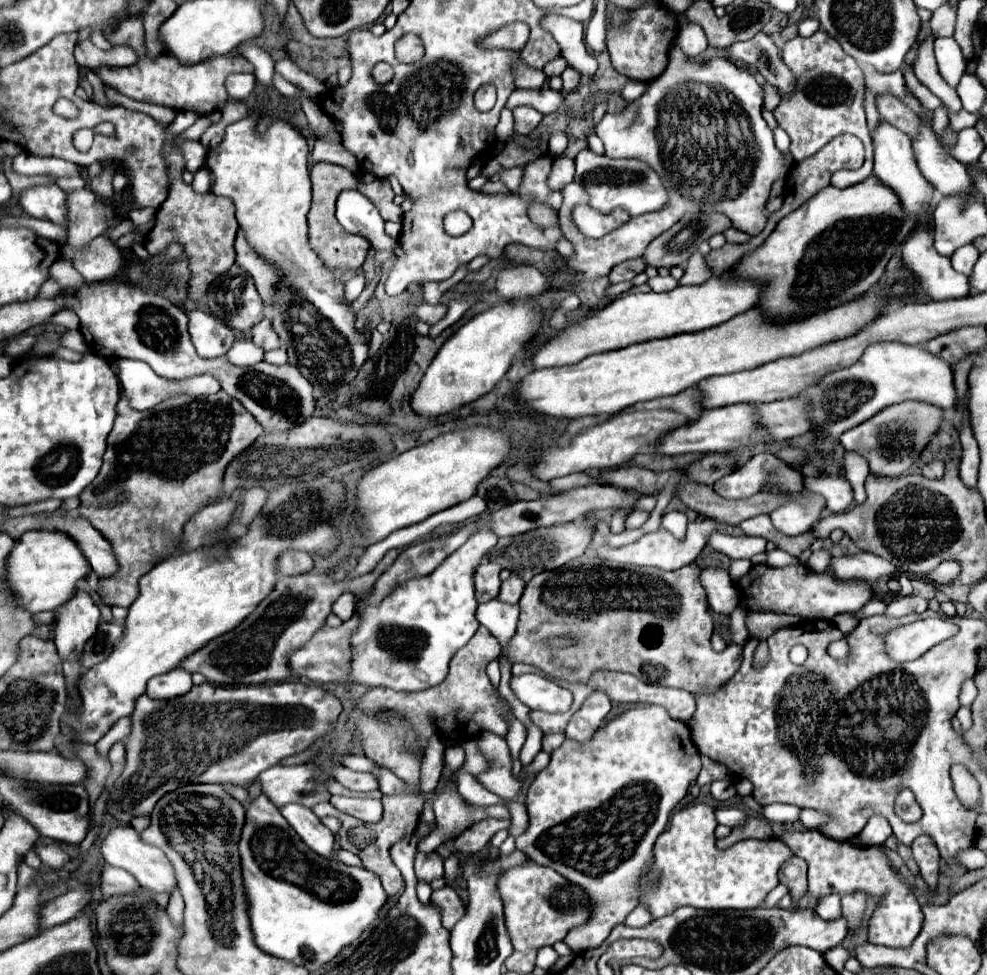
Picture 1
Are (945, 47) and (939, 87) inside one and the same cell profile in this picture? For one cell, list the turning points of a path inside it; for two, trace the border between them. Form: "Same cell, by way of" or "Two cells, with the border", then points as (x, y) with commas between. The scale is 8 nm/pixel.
Two cells, with the border (936, 37), (934, 53), (939, 72), (943, 80), (951, 88), (956, 89)

